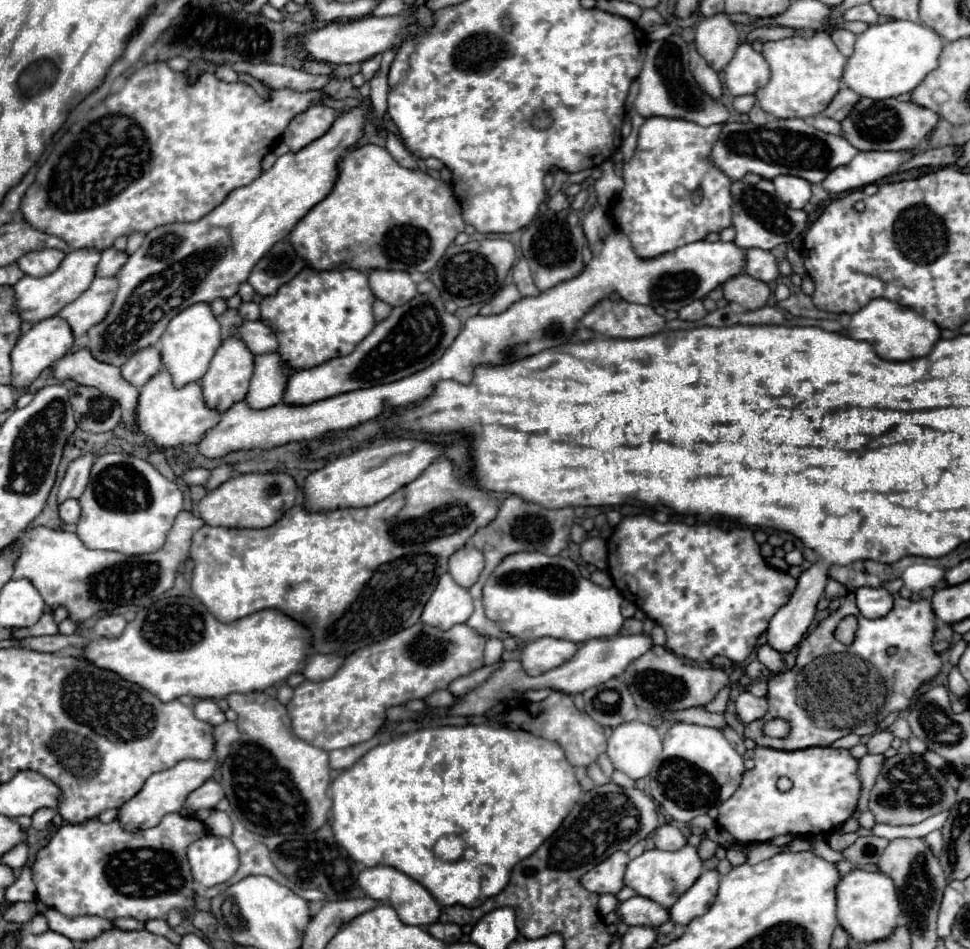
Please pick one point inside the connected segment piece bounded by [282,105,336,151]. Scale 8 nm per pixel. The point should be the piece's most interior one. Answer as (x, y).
(314, 122)

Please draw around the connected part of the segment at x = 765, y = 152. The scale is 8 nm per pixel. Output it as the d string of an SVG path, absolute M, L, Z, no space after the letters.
M772 119L762 127L758 127L754 123L724 123L720 139L716 141L716 145L712 149L712 161L718 169L722 169L734 181L740 181L746 173L754 173L768 181L772 181L778 175L794 175L794 177L802 177L810 183L822 183L824 177L832 169L840 167L840 165L848 165L848 161L852 161L852 157L856 153L858 153L858 149L852 147L844 137L820 133L806 119Z

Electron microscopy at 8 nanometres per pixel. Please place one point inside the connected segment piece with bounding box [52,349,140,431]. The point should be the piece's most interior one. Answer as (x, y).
(81, 366)

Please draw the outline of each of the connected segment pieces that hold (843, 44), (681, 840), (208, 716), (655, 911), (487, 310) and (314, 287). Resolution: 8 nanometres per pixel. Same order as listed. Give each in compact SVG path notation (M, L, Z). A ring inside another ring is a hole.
M836 29L836 31L832 31L832 41L836 43L836 47L840 49L840 53L844 57L850 57L854 51L856 35L852 31L846 31L846 29Z
M662 825L656 829L654 833L654 843L658 849L664 849L664 851L676 851L676 849L682 849L688 841L686 837L682 835L682 831L674 825Z
M198 699L196 705L194 705L194 715L200 721L204 721L204 723L208 723L212 727L216 727L216 725L220 725L220 723L226 721L224 713L220 711L220 707L216 705L214 699Z
M632 897L620 903L620 915L626 925L652 925L652 929L660 927L670 919L668 909L656 905L656 901L648 901L646 897Z
M506 285L506 287L498 293L498 297L494 297L486 307L482 307L482 309L480 309L480 315L494 315L494 313L502 313L502 311L506 311L512 303L516 303L520 297L522 297L522 295L518 293L516 285Z
M304 267L292 281L284 283L272 297L262 297L260 301L260 319L276 333L280 341L280 359L290 369L290 373L312 369L330 361L332 357L344 357L352 353L352 349L374 329L376 321L372 315L374 295L368 289L368 277L356 269L344 271L316 271L312 267Z

